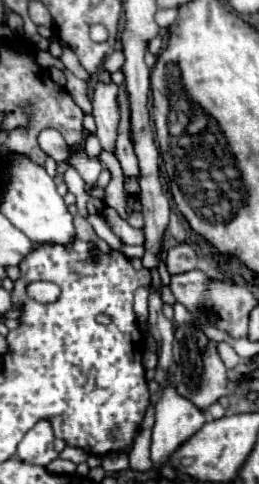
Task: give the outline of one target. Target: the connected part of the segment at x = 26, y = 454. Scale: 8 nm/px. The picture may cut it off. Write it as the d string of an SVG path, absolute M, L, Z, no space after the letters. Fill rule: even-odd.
M40 421L24 435L24 439L18 445L16 457L28 465L46 467L52 459L58 457L58 453L52 447L52 441L54 441L54 433L50 423Z

